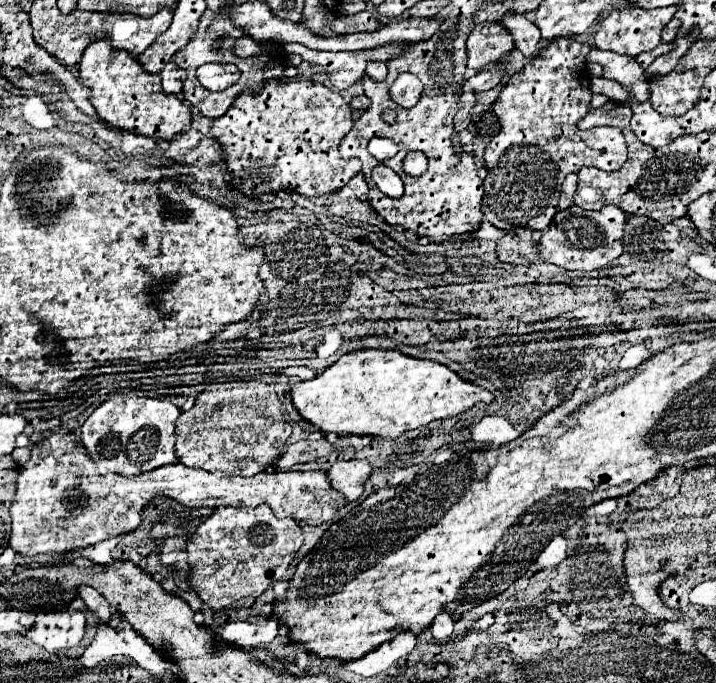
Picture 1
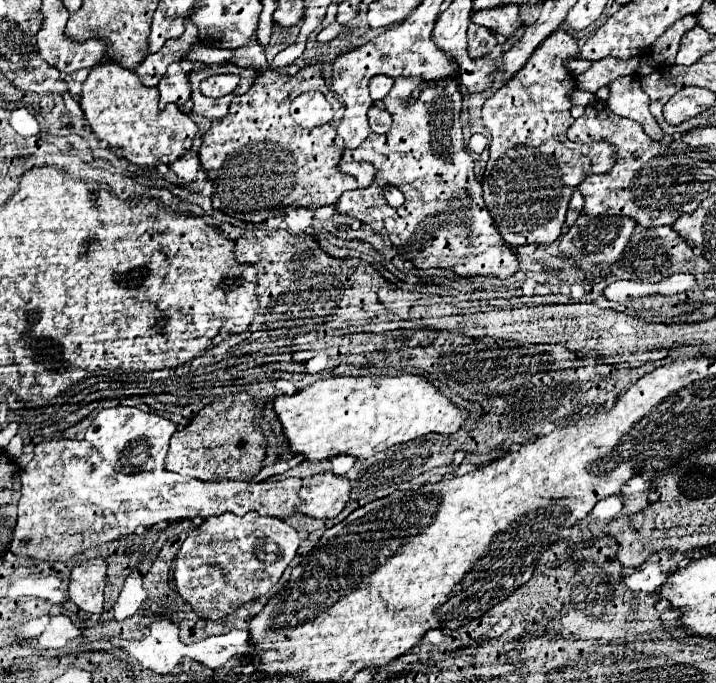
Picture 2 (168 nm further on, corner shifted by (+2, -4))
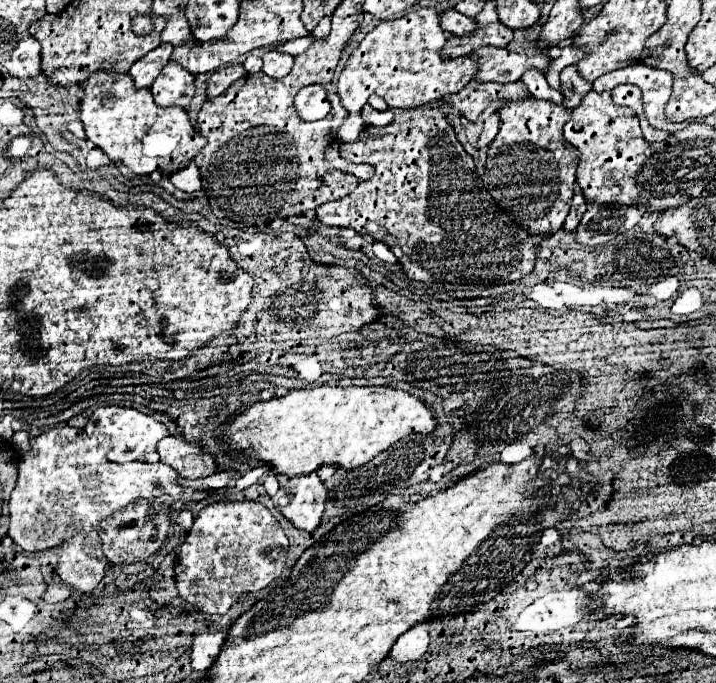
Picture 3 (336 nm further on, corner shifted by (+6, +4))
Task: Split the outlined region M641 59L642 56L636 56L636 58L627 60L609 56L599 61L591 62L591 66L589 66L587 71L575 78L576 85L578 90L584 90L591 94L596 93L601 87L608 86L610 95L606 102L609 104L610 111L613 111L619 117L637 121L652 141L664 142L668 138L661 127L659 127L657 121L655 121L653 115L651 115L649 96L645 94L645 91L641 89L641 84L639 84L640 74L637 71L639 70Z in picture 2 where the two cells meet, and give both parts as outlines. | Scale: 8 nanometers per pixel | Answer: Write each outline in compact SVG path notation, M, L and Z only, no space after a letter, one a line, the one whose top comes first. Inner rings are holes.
M609 56L591 62L587 71L575 78L577 88L594 94L598 89L609 86L616 79L637 73L641 59L642 56L627 60Z
M634 73L614 80L608 86L610 95L606 102L615 115L637 121L652 141L667 141L666 134L651 115L649 96L641 89L639 76Z

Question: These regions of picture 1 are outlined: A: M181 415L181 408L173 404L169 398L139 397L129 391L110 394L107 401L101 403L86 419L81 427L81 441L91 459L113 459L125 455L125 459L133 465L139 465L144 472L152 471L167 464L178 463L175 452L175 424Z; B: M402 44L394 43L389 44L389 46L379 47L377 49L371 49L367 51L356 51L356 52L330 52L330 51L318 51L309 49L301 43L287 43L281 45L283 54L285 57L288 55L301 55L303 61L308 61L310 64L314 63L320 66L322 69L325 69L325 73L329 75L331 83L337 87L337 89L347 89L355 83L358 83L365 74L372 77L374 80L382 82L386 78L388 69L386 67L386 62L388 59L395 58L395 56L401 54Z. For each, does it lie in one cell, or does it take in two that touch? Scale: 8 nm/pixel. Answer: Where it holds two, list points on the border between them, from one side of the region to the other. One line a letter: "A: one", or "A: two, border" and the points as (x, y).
A: one
B: two, border (385, 62), (377, 59), (369, 61), (365, 65), (366, 73)

